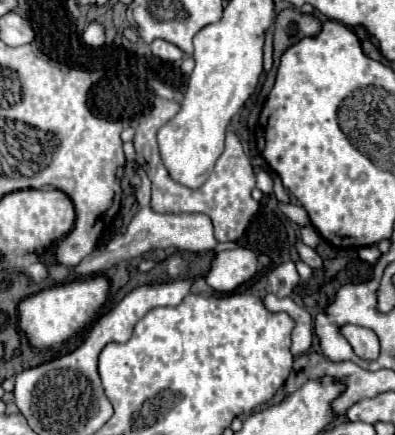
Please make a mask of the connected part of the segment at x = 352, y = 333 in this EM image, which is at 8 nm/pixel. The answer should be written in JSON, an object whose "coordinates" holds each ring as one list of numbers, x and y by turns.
{"coordinates":[[343,324,339,328,339,332,349,340,355,354,361,354,361,358,377,358,379,342,377,342,377,336,373,334,373,330,363,328,363,326]]}

